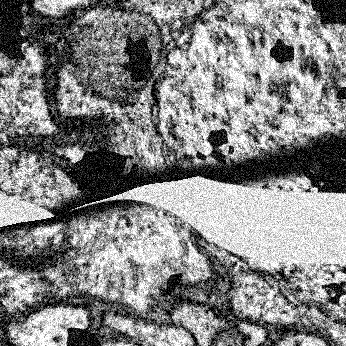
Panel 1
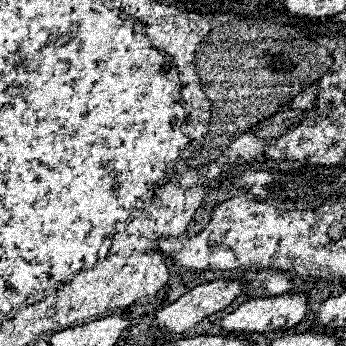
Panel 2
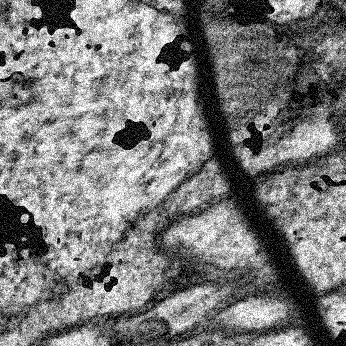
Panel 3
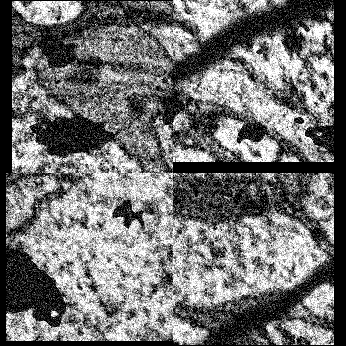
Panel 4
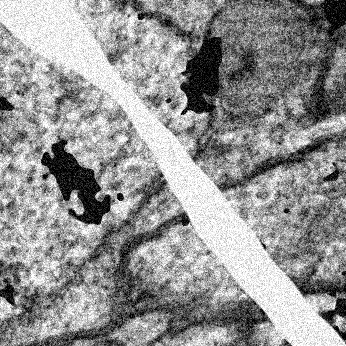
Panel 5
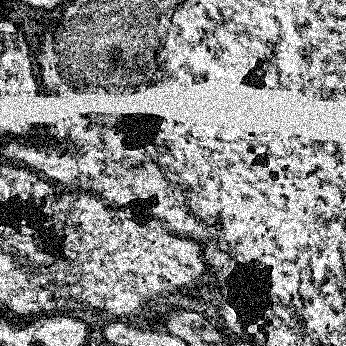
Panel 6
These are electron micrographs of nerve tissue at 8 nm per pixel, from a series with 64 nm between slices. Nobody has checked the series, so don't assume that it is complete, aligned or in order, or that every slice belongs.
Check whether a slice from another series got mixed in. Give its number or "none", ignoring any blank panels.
none

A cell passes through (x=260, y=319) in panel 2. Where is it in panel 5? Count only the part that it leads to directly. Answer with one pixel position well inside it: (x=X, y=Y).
(x=205, y=338)

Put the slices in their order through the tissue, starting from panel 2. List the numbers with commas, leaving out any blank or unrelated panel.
2, 4, 3, 5, 6, 1

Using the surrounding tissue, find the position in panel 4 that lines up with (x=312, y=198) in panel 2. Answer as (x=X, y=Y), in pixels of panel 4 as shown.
(x=203, y=215)

